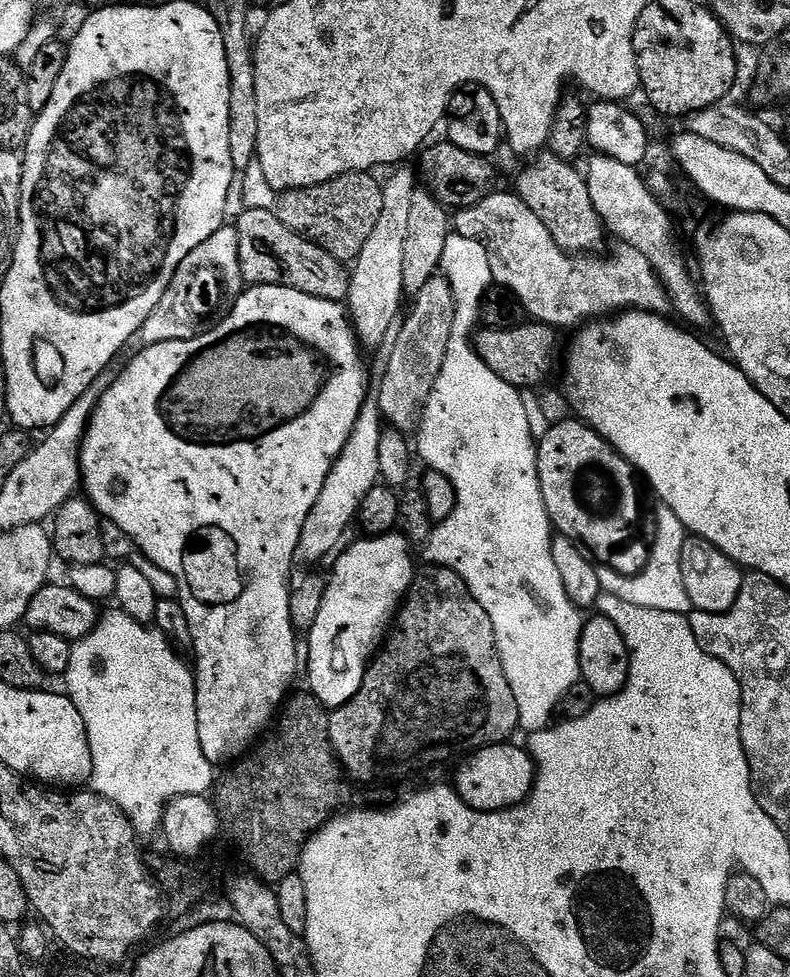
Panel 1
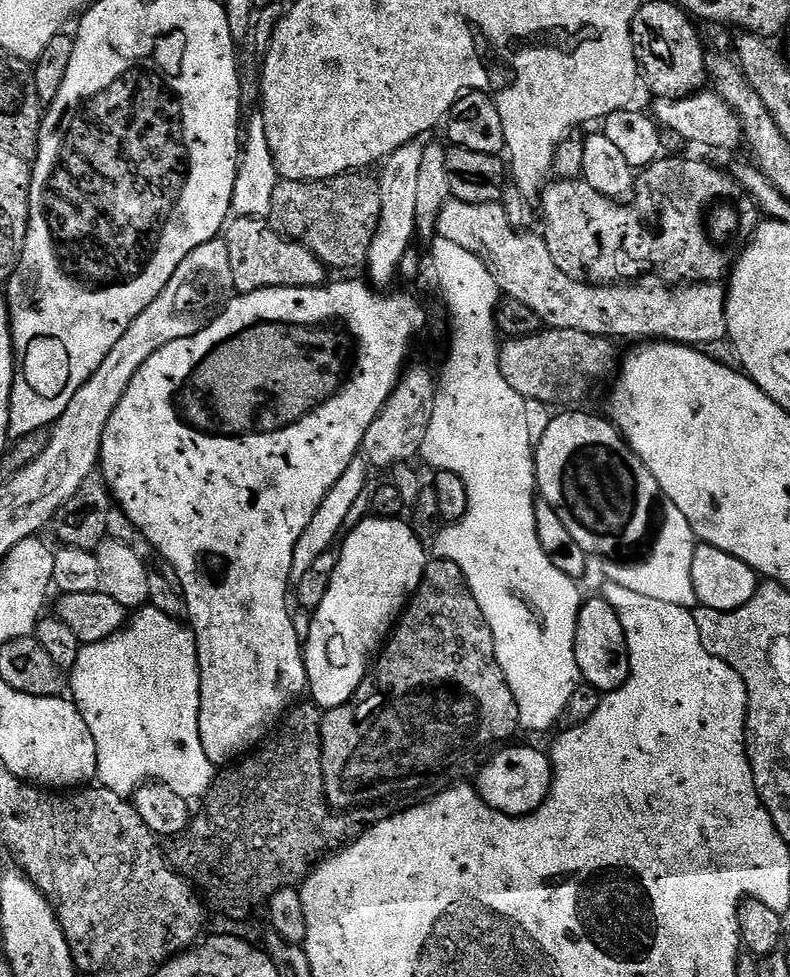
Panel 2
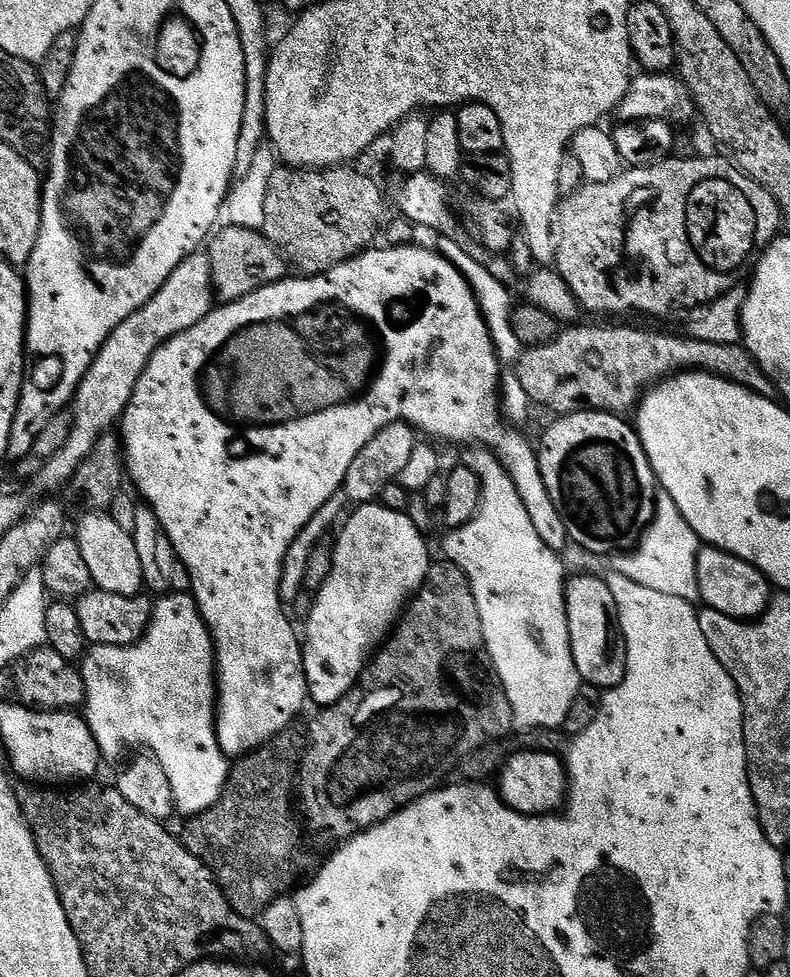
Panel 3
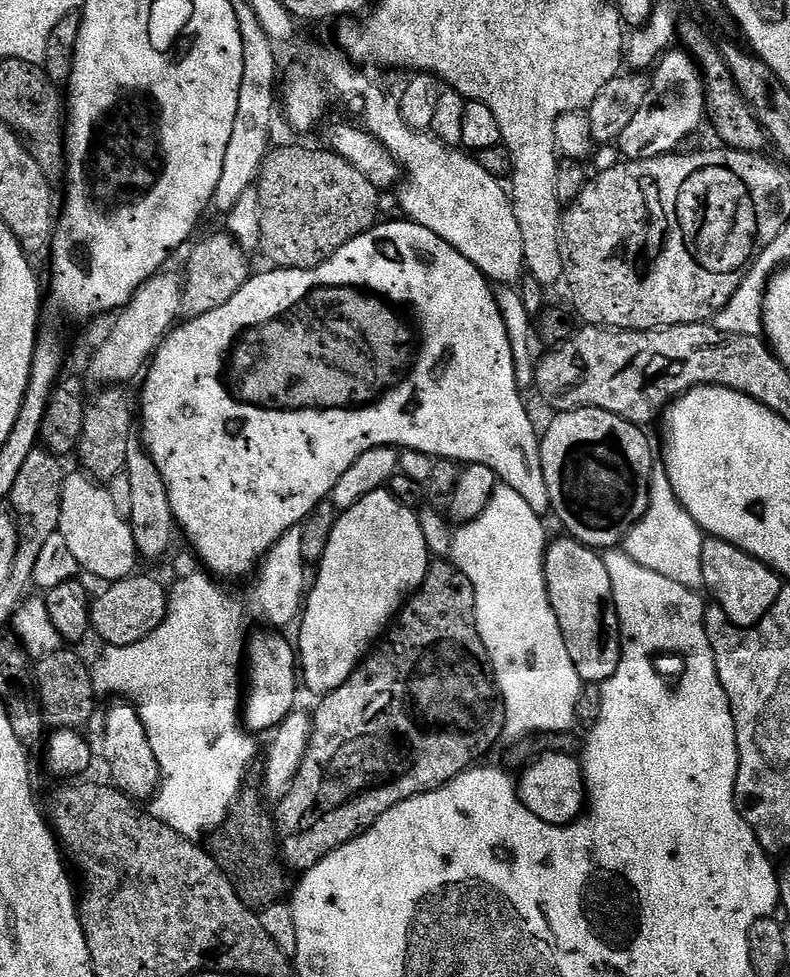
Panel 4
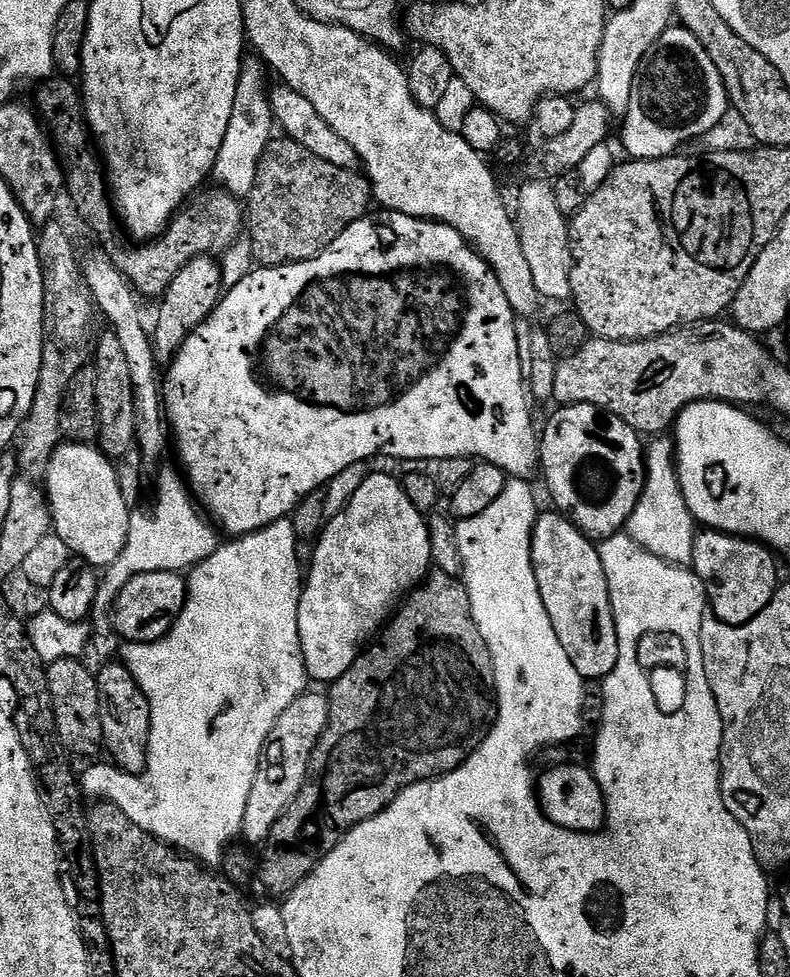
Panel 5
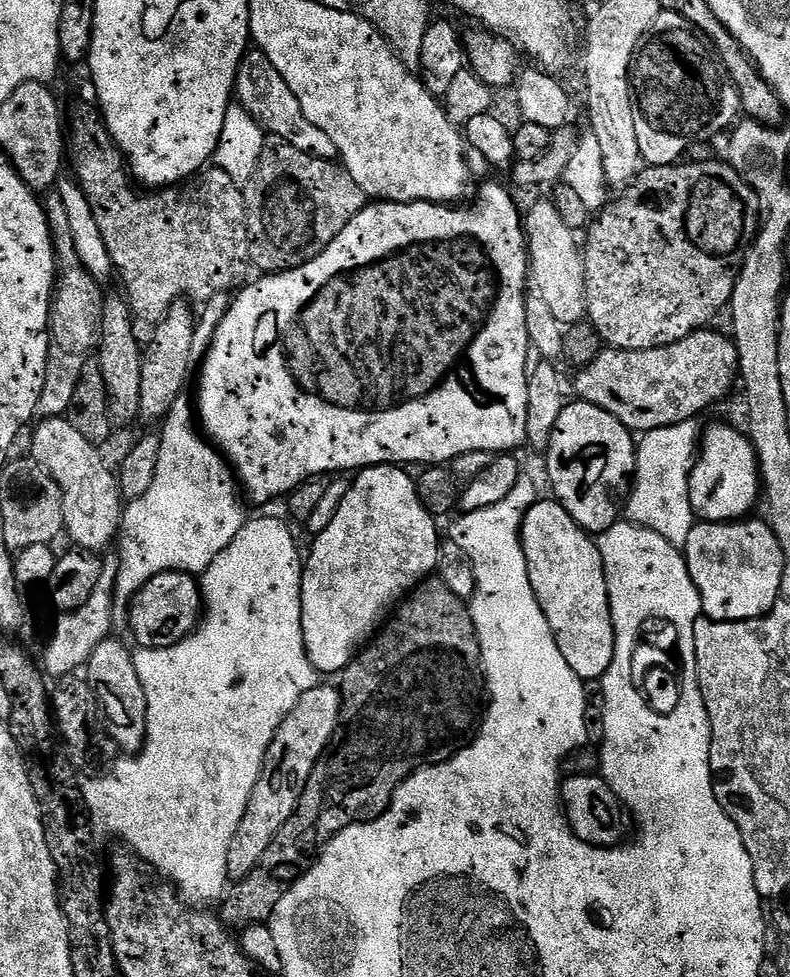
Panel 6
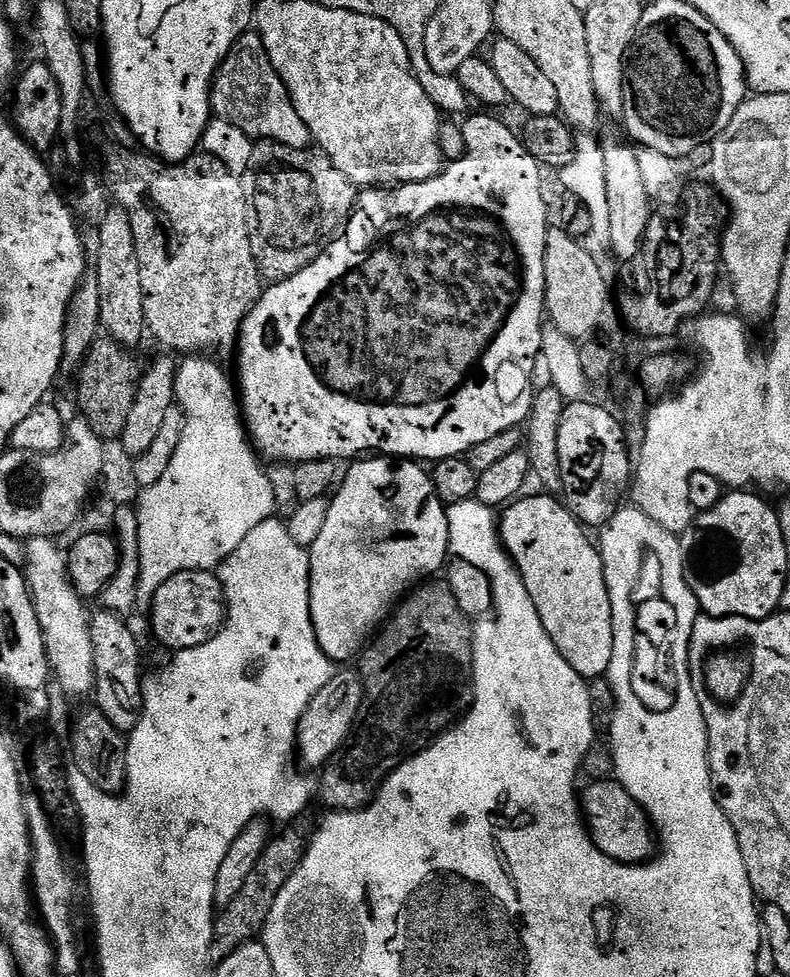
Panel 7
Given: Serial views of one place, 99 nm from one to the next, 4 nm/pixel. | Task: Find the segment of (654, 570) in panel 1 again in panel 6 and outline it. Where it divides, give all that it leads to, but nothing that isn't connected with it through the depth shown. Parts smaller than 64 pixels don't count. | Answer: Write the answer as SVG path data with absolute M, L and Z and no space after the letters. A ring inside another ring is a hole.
M687 420L674 426L659 428L653 432L645 432L639 437L636 449L636 475L630 489L630 495L626 500L626 516L631 523L641 524L646 530L654 530L654 534L662 534L666 542L682 546L686 538L690 538L690 527L667 528L668 520L680 524L683 520L691 521L694 513L690 494L688 493L688 476L692 472L692 466L698 456L698 441L702 436L702 428L699 428L696 420Z

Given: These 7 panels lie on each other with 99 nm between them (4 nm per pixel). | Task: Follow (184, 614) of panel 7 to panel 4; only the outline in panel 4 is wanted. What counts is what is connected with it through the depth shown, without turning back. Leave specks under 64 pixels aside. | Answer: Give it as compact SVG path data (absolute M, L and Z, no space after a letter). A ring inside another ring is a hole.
M133 574L127 580L109 583L108 588L92 602L92 632L100 635L108 646L134 646L134 642L142 642L162 622L168 613L167 587L163 588L152 576Z

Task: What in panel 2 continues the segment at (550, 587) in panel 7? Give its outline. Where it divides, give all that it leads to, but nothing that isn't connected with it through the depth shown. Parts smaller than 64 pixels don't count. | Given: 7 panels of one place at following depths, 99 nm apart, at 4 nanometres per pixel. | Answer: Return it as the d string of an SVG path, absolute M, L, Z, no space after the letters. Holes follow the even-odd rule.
M603 598L585 599L580 605L578 626L574 638L574 658L578 662L580 679L583 683L594 686L601 694L618 690L627 682L630 670L630 654L628 639L622 630L622 622L618 622L618 614L614 606Z

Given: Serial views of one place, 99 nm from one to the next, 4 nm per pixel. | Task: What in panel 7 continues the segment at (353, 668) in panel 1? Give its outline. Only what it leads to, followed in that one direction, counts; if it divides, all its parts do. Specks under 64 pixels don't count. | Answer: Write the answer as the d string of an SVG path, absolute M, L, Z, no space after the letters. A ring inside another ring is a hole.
M376 454L371 458L357 459L352 466L345 476L343 473L334 495L329 499L326 523L308 552L310 618L314 622L318 646L333 662L355 661L400 601L421 582L435 577L432 575L440 567L440 571L445 567L450 556L448 509L436 493L429 469L423 463L411 458L389 458Z

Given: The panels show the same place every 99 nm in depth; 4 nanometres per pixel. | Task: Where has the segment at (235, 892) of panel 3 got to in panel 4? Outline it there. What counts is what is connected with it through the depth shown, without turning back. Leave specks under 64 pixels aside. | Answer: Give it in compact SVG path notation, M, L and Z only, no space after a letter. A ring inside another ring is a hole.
M245 787L232 804L228 817L211 833L212 841L206 844L208 855L214 858L214 862L218 862L234 886L238 898L242 898L245 906L253 910L263 910L271 904L279 904L290 892L289 873L280 855L274 820L269 809L267 812L260 805L260 800L262 801L262 792L259 787Z

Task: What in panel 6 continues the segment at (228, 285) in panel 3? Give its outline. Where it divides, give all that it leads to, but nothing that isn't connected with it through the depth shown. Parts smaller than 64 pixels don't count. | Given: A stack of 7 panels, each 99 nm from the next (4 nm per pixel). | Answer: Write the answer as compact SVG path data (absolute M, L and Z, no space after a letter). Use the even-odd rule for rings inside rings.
M184 302L170 306L170 310L151 329L152 345L143 349L142 358L142 394L140 395L140 416L143 419L163 421L179 396L185 395L184 382L188 370L194 366L191 358L197 317Z

